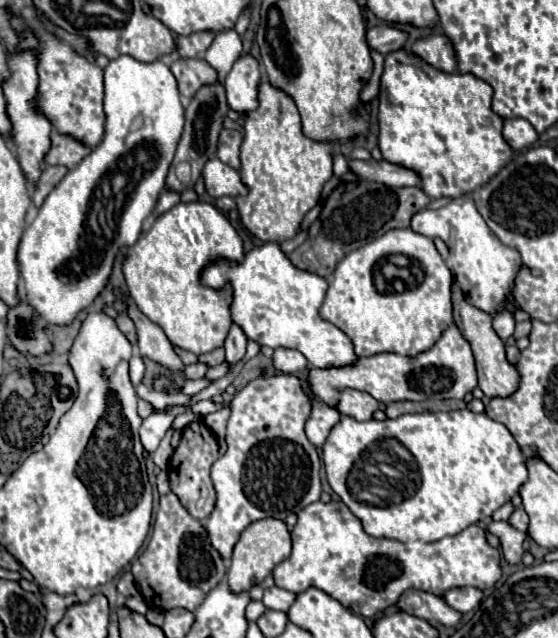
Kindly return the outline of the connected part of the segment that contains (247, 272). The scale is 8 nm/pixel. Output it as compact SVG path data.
M266 243L246 253L242 263L218 261L204 269L202 283L214 289L232 283L232 319L248 339L266 347L290 347L300 351L316 369L356 365L354 345L344 331L320 317L320 307L328 291L326 279L316 273L296 269L280 251L278 243Z

